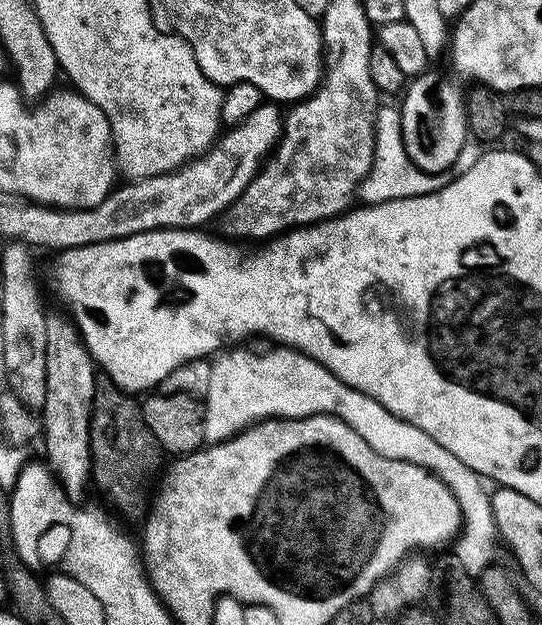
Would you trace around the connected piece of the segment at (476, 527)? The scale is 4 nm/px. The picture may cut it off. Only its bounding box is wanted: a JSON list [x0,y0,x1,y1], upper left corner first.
[203,349,499,577]

